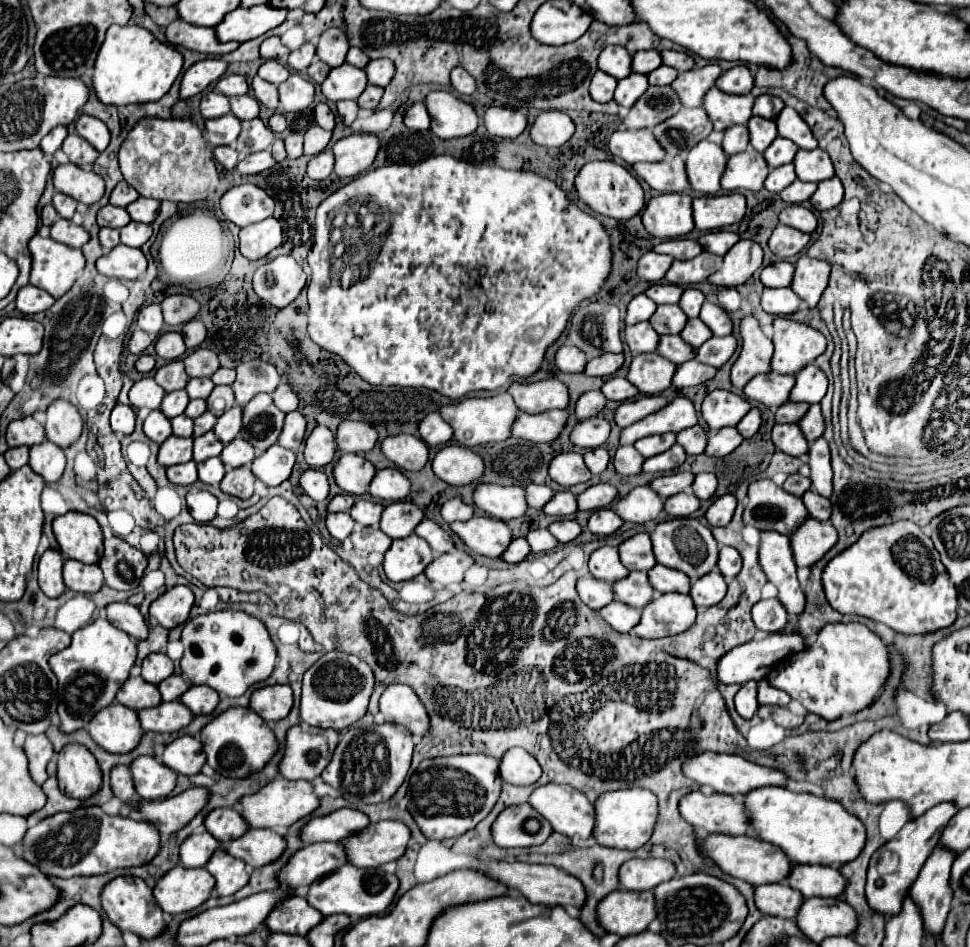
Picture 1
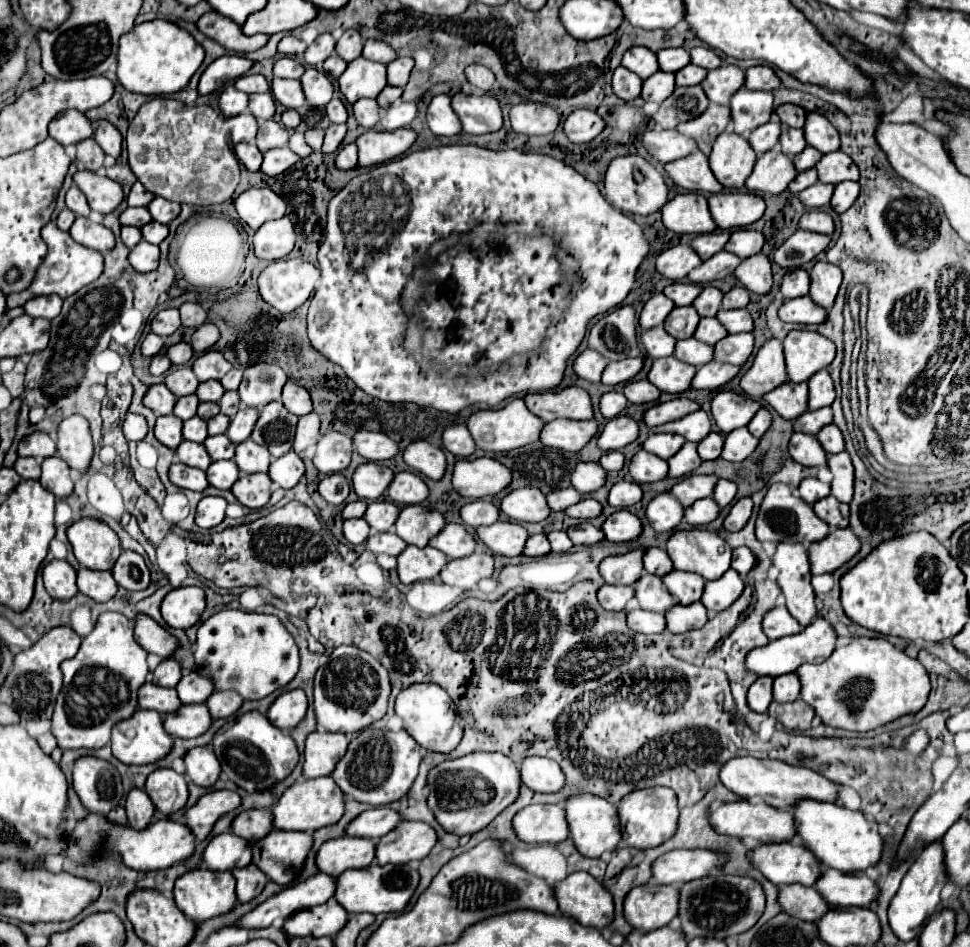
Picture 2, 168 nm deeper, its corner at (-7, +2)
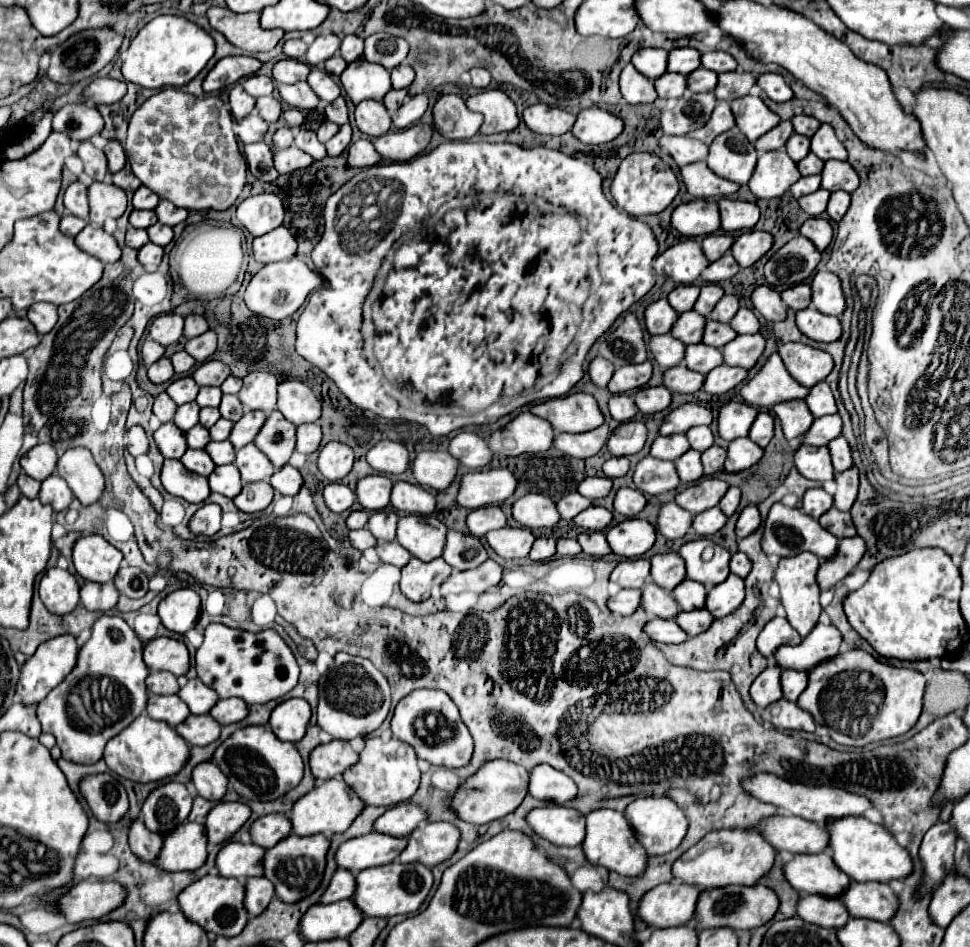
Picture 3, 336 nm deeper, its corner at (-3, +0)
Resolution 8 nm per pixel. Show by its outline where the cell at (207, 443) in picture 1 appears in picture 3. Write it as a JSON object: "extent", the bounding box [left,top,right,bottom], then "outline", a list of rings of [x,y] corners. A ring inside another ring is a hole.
{"extent":[204,440,234,466],"outline":[[[224,440],[224,442],[208,442],[204,450],[210,454],[214,464],[218,464],[218,466],[220,464],[230,464],[234,460],[234,446],[228,440]]]}

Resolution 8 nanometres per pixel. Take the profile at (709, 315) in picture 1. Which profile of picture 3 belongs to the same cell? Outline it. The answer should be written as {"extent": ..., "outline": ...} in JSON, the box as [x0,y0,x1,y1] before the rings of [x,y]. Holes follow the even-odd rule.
{"extent":[730,308,760,334],"outline":[[[740,308],[740,312],[736,312],[736,316],[730,320],[730,326],[738,334],[756,334],[760,330],[758,318],[748,308]]]}

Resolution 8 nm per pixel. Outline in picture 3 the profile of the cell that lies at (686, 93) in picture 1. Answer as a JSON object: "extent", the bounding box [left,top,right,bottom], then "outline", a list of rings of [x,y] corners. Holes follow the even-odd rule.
{"extent":[714,72,756,100],"outline":[[[724,72],[724,74],[718,74],[718,84],[714,88],[714,96],[718,100],[734,100],[734,98],[746,96],[754,84],[756,84],[754,74]]]}

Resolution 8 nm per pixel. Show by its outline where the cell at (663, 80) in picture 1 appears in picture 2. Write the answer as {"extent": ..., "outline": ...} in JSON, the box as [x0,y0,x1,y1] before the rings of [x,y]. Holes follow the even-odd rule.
{"extent":[676,64,708,86],"outline":[[[688,64],[688,66],[684,66],[684,70],[676,72],[676,84],[678,86],[696,86],[702,82],[702,78],[706,78],[706,74],[708,74],[708,70]]]}

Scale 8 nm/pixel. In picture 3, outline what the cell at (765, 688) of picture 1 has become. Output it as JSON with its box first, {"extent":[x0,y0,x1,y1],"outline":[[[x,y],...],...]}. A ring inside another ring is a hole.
{"extent":[782,670,808,702],"outline":[[[786,670],[782,672],[782,694],[786,700],[796,702],[798,696],[802,694],[802,690],[808,684],[808,674],[806,672],[794,672],[794,670]]]}

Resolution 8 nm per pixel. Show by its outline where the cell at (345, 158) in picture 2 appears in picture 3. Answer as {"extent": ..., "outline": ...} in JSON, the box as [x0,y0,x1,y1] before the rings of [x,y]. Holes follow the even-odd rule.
{"extent":[348,138,380,168],"outline":[[[360,138],[358,142],[350,144],[348,148],[348,166],[350,168],[368,168],[380,162],[378,152],[374,152],[374,146],[370,140]]]}

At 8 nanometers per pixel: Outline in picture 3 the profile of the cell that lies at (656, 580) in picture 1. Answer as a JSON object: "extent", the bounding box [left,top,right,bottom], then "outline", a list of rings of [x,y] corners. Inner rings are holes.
{"extent":[674,580,706,612],"outline":[[[682,580],[674,590],[674,600],[680,604],[682,610],[690,612],[696,608],[704,608],[704,600],[706,600],[706,588],[694,580]]]}

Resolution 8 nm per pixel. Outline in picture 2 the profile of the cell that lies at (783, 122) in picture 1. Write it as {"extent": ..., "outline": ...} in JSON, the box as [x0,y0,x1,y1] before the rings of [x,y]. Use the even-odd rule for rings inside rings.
{"extent":[804,112,840,154],"outline":[[[808,112],[804,134],[810,146],[814,146],[818,152],[828,154],[840,150],[840,134],[838,130],[828,122],[824,114]]]}

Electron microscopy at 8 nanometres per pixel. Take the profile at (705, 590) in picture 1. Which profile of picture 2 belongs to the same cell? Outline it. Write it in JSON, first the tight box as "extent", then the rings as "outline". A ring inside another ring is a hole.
{"extent":[702,568,744,612],"outline":[[[730,568],[722,578],[706,582],[706,588],[704,588],[704,594],[702,594],[702,604],[708,610],[722,612],[740,598],[742,590],[744,590],[742,576],[736,570]]]}

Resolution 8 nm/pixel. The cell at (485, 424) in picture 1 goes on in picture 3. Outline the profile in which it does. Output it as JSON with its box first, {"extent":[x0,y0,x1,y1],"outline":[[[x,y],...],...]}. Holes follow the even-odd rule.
{"extent":[486,412,554,456],"outline":[[[520,412],[504,428],[494,430],[486,444],[494,454],[518,456],[518,454],[536,454],[552,446],[554,430],[544,420],[530,412]]]}

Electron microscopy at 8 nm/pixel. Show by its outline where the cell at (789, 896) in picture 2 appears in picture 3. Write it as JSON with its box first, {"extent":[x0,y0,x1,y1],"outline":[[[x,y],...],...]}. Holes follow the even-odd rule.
{"extent":[796,894,850,928],"outline":[[[816,894],[800,896],[796,904],[796,914],[806,922],[826,928],[840,928],[840,924],[846,924],[846,920],[850,918],[846,908],[842,908],[842,900]]]}

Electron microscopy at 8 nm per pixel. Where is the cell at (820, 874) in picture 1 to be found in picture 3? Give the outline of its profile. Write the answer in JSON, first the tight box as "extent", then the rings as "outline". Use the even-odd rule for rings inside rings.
{"extent":[840,880,898,922],"outline":[[[852,880],[840,894],[840,900],[852,918],[870,918],[880,922],[888,922],[898,906],[896,894],[884,882]]]}

